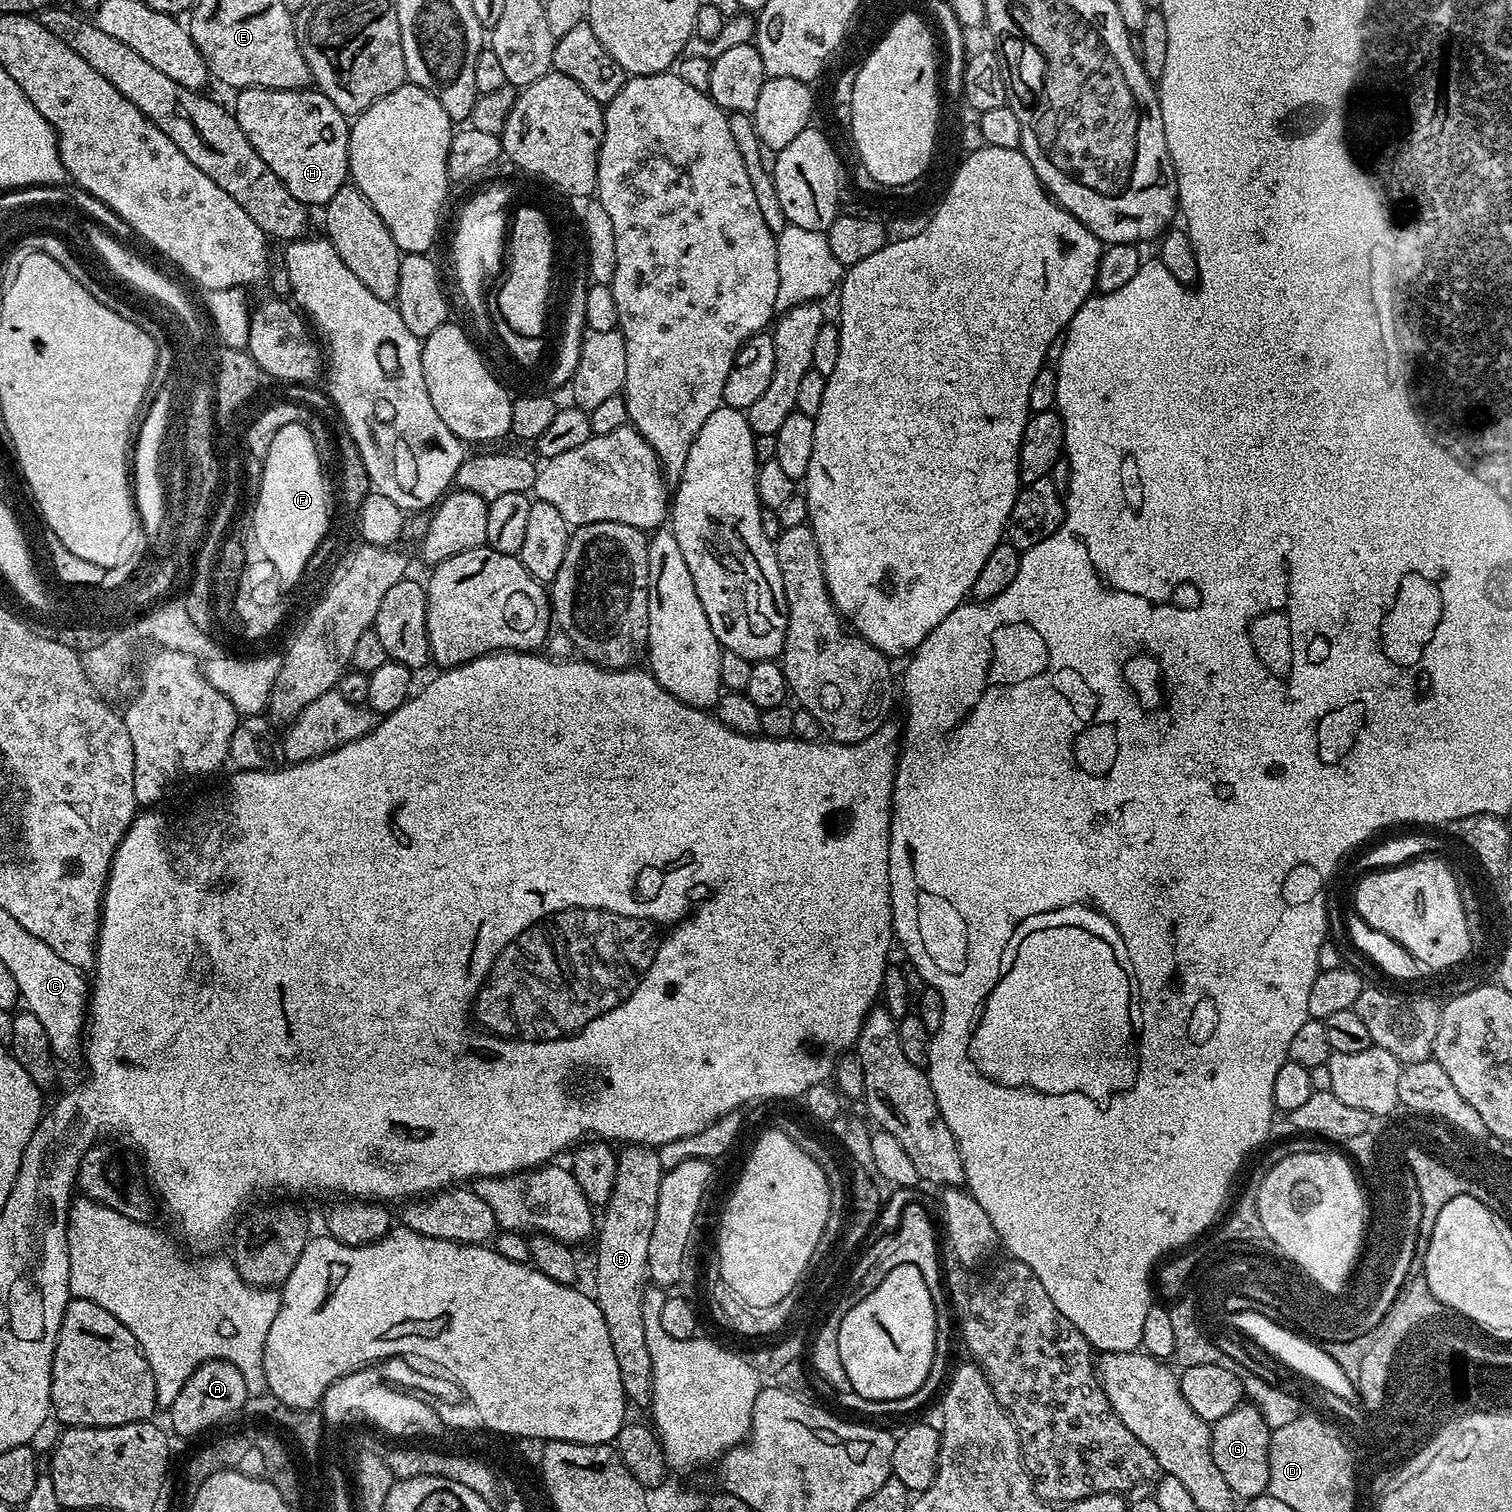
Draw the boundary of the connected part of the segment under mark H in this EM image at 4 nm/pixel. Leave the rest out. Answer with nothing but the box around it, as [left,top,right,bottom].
[234,88,350,206]

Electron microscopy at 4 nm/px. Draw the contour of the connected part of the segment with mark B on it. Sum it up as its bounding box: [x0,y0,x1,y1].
[594,1144,665,1405]

